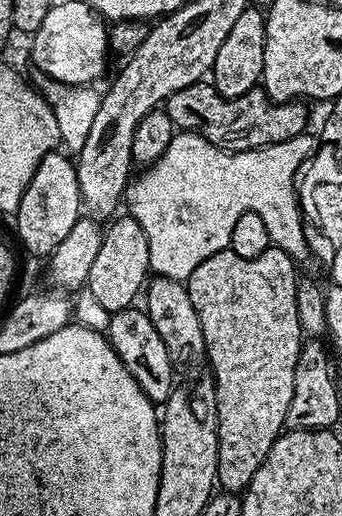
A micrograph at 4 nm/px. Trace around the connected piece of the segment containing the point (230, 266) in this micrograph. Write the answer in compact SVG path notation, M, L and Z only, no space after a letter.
M230 247L217 255L209 255L195 268L185 282L193 311L201 319L205 335L206 360L215 379L217 419L219 420L219 462L217 485L224 493L239 495L251 484L257 467L269 455L273 443L284 432L289 403L293 399L293 373L297 371L297 355L305 334L297 319L297 262L285 251L266 249L257 259L241 259Z

